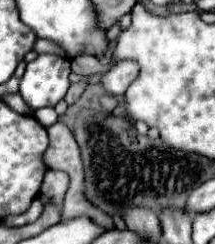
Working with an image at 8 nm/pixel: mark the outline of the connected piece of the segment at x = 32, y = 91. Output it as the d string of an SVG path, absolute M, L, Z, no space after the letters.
M38 55L26 65L20 79L20 95L32 109L54 107L70 87L70 73L70 60L65 65L58 55Z

